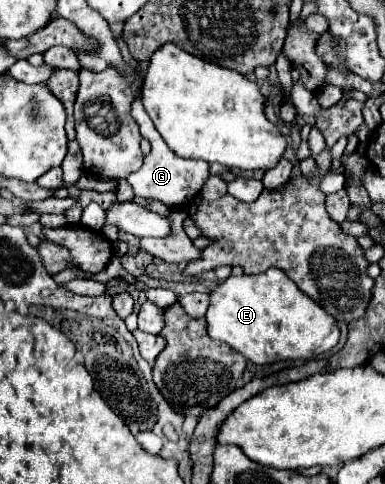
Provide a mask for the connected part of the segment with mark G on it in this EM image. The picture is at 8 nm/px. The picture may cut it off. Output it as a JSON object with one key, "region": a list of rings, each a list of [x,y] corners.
{"region":[[[141,93],[131,103],[131,115],[137,121],[141,135],[151,143],[151,151],[149,151],[149,155],[145,155],[145,161],[143,161],[141,169],[127,177],[127,181],[133,185],[135,195],[137,197],[145,197],[145,199],[157,199],[157,201],[165,203],[171,209],[183,209],[183,207],[191,205],[195,201],[195,197],[201,193],[201,189],[205,187],[207,179],[211,177],[209,163],[199,161],[199,159],[181,159],[179,155],[175,155],[167,147],[167,143],[163,141],[163,137],[155,129],[151,117],[145,113],[145,107],[143,107],[143,101],[141,101]]]}

